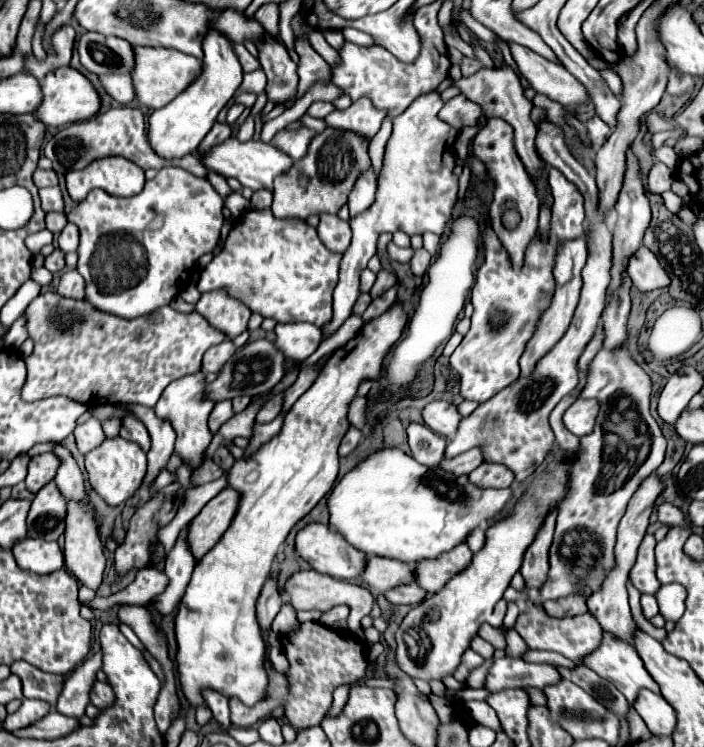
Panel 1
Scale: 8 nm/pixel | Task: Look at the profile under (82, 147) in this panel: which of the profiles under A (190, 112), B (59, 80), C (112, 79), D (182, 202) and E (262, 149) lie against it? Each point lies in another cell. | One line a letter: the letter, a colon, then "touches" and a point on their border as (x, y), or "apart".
A: touches (155, 150)
B: touches (77, 121)
C: touches (127, 104)
D: touches (182, 169)
E: touches (201, 162)

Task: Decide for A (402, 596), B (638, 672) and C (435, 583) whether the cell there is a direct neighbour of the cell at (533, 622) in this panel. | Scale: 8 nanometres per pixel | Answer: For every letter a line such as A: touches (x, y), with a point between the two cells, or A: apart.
A: apart
B: touches (594, 649)
C: apart

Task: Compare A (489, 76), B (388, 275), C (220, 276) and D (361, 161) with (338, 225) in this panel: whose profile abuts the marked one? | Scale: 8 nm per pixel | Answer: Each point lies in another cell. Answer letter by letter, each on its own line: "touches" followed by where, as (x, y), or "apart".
A: apart
B: apart
C: touches (324, 245)
D: touches (328, 213)

